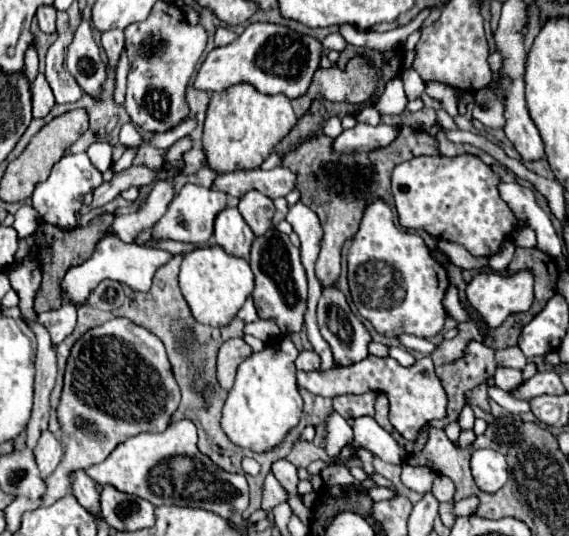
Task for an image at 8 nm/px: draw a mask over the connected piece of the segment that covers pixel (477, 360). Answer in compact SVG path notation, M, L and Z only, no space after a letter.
M468 343L466 355L460 361L450 365L436 367L436 377L440 379L446 395L448 395L448 415L440 421L434 421L436 427L446 427L450 421L456 421L462 407L466 405L466 391L474 389L486 377L494 377L496 371L494 349L482 343Z

